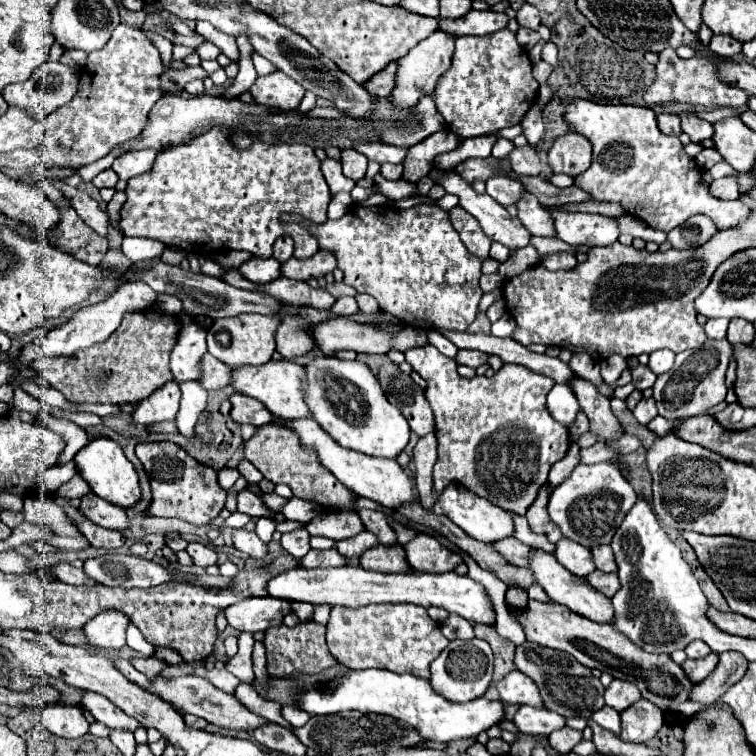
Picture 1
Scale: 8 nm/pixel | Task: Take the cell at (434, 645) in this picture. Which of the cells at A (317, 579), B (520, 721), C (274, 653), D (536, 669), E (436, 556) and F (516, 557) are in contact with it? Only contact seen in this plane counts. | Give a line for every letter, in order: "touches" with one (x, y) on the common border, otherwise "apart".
A: touches (380, 603)
B: apart
C: touches (327, 646)
D: apart
E: apart
F: apart

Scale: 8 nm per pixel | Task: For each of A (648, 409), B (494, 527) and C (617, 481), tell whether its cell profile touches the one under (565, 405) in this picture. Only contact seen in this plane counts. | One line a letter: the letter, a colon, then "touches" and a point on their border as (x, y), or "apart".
A: apart
B: apart
C: apart

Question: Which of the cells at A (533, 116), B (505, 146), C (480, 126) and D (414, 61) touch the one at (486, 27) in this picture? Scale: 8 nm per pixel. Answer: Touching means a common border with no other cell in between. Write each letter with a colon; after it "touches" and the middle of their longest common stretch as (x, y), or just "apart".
A: apart
B: apart
C: touches (482, 34)
D: touches (447, 32)

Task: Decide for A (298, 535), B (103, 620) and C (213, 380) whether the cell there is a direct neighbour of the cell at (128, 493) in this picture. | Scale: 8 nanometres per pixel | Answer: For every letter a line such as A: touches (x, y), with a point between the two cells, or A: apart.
A: apart
B: apart
C: apart

